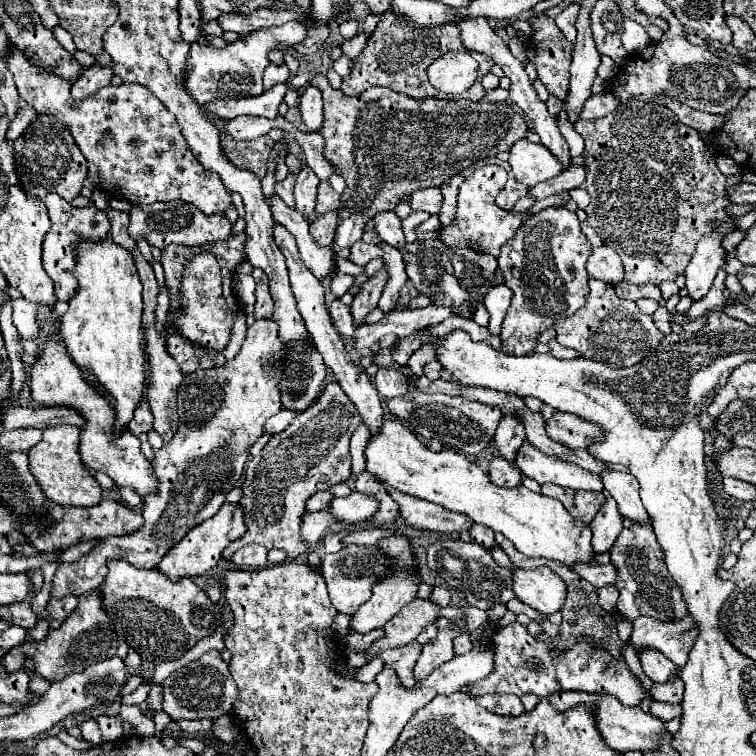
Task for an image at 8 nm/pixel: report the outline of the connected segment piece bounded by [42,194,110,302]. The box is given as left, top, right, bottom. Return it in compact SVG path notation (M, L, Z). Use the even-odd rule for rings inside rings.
M48 194L44 198L44 204L48 206L48 216L52 220L52 228L46 234L44 240L44 270L48 272L48 276L54 280L56 286L56 296L58 300L68 302L74 294L76 294L76 278L72 274L72 268L76 264L76 254L74 254L74 244L78 244L80 240L92 240L92 242L100 242L106 240L108 230L110 230L110 220L106 216L106 212L94 208L94 206L86 206L86 208L72 208L66 200L62 200L58 194Z

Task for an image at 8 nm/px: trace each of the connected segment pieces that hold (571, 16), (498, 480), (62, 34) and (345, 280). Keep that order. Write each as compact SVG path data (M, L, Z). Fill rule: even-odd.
M570 4L566 6L554 20L556 20L556 26L562 30L562 34L566 36L566 40L570 40L572 44L576 42L576 18L578 18L578 10L580 6L578 4Z
M496 456L490 462L490 480L500 488L516 488L522 482L522 474L516 466L510 466L502 456Z
M58 26L58 28L54 30L54 36L56 36L56 40L58 40L68 52L74 52L74 50L76 50L76 46L74 46L74 42L72 42L72 36L70 36L62 26Z
M334 274L332 280L330 280L330 290L336 298L340 298L342 294L346 294L354 284L354 276L348 276L348 274Z

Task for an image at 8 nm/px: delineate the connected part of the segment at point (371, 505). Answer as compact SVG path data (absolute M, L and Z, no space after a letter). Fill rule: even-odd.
M352 492L346 498L334 498L330 512L342 522L356 524L368 520L376 512L376 500L372 500L372 496L364 496L362 492Z

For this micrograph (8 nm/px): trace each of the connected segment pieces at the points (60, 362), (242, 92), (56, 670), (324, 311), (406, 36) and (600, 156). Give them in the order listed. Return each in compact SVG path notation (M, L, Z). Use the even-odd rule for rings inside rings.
M56 330L54 334L50 334L48 342L38 348L38 352L34 356L36 362L28 370L32 400L38 406L42 406L42 408L68 406L68 408L74 408L76 412L80 412L80 416L84 416L86 424L82 426L80 446L78 446L78 452L80 452L80 458L82 458L84 464L88 464L94 470L100 470L100 472L108 474L114 480L116 486L130 486L130 488L134 488L142 498L152 494L152 492L156 492L158 480L156 480L156 476L152 472L150 462L140 452L138 436L130 434L130 430L126 430L120 436L112 436L114 410L108 406L108 402L104 398L100 398L84 382L80 370L76 368L76 364L68 356L62 340L64 338L60 336L60 330Z
M308 20L304 22L288 22L276 28L258 30L238 42L232 42L228 48L214 48L210 44L198 44L194 42L190 46L188 54L188 76L186 76L186 88L190 96L198 104L206 104L214 98L246 98L246 96L258 96L264 92L262 88L262 72L270 64L268 52L276 48L292 48L300 44L306 36L306 28L310 26Z
M92 590L84 596L80 596L78 606L74 608L74 612L66 618L66 622L58 630L50 630L50 634L36 644L24 642L24 644L12 648L2 658L2 662L8 672L16 672L16 670L24 668L24 658L32 658L34 666L36 666L36 674L44 676L46 680L58 682L58 680L64 680L64 676L68 676L68 674L82 672L88 664L94 664L96 660L108 660L108 658L116 656L116 648L118 648L118 636L114 632L114 624L102 608L100 592Z
M276 224L274 240L276 240L276 246L280 248L280 252L286 258L286 266L288 266L288 274L290 274L290 282L292 282L292 292L296 296L298 310L300 310L300 314L304 318L304 324L306 324L306 328L308 328L308 332L310 332L310 336L312 336L312 340L314 340L314 344L318 348L318 352L324 356L324 364L334 372L336 382L346 392L346 396L354 402L354 406L356 406L358 414L362 416L362 422L368 426L370 434L376 436L376 432L380 432L380 424L384 422L384 410L382 410L380 396L378 396L376 388L372 386L372 382L370 382L368 374L364 372L364 368L360 364L352 362L352 358L350 358L350 354L348 354L348 350L344 346L344 340L340 338L340 334L332 326L330 316L328 316L328 308L326 308L326 298L324 298L322 282L316 276L312 276L312 272L308 272L308 268L300 260L294 236L284 226Z
M386 10L380 16L380 22L378 22L374 34L368 38L366 48L354 60L354 68L352 68L350 76L344 78L342 92L346 96L360 96L364 90L368 90L372 86L386 86L390 90L396 90L396 92L406 94L416 100L436 96L438 92L428 82L426 70L436 58L440 58L448 50L464 52L464 46L460 42L460 30L456 26L444 24L440 28L424 28L424 32L420 32L420 28L414 28L414 30L408 28L408 24L404 24L404 20L396 18L396 14L392 10Z
M630 100L600 120L578 120L574 128L584 138L584 168L588 168L584 188L592 198L586 208L590 226L606 246L618 252L624 264L626 282L660 284L664 280L676 280L678 274L684 274L702 236L712 230L726 236L734 230L734 222L724 208L730 204L726 200L726 188L736 184L736 178L728 180L720 174L714 156L706 148L698 130L682 124L668 108Z

